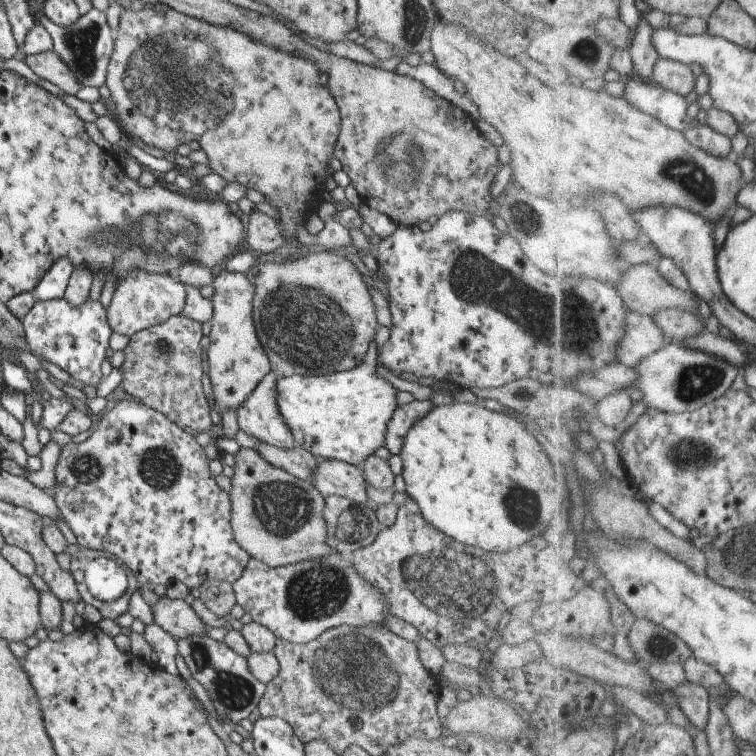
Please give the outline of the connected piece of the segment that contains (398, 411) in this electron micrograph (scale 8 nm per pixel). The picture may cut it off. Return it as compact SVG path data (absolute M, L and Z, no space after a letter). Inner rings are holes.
M413 400L403 406L397 406L385 426L385 438L383 438L383 448L385 448L391 455L399 455L401 450L401 442L403 436L407 434L407 430L418 419L423 418L429 410L433 408L431 402L426 400Z

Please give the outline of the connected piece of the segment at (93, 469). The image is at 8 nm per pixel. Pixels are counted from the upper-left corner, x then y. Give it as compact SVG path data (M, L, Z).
M117 400L113 407L111 406L107 410L107 413L101 414L99 417L95 430L83 442L79 444L69 443L60 449L59 458L57 458L54 467L55 482L53 482L53 490L50 493L55 500L55 506L59 510L61 519L77 539L76 546L88 550L97 550L98 554L104 554L117 560L133 574L137 586L146 586L147 584L166 586L180 582L190 591L192 588L197 589L206 581L235 582L239 578L239 574L245 569L245 564L250 557L233 540L231 528L229 528L228 493L220 490L215 484L214 476L209 472L209 464L207 464L203 447L193 440L194 434L179 429L157 410L133 400Z

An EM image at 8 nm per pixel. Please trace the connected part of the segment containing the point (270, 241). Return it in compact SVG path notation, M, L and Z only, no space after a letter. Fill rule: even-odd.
M253 211L249 216L244 240L253 252L262 257L266 257L270 252L276 252L285 245L281 228L273 219L258 211Z

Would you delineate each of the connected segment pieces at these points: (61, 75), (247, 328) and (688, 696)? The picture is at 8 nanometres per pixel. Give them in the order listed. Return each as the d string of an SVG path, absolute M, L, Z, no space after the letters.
M47 51L35 56L24 56L22 60L38 78L57 86L66 95L75 95L76 90L80 88L73 72L55 52Z
M221 267L212 281L211 296L211 332L205 352L207 358L207 375L215 405L223 412L237 409L249 397L249 394L270 373L268 357L257 340L253 328L251 302L253 301L253 284L245 280L243 273L225 272Z
M689 681L677 686L675 693L680 696L680 708L689 722L698 728L701 735L707 728L709 714L709 692L703 686Z

